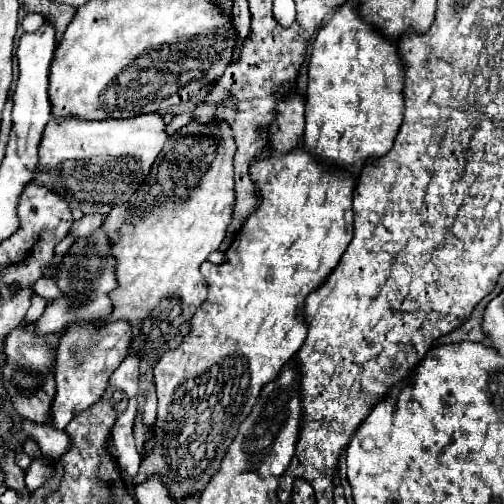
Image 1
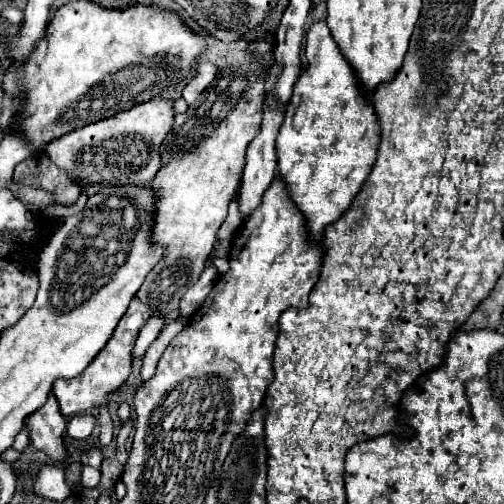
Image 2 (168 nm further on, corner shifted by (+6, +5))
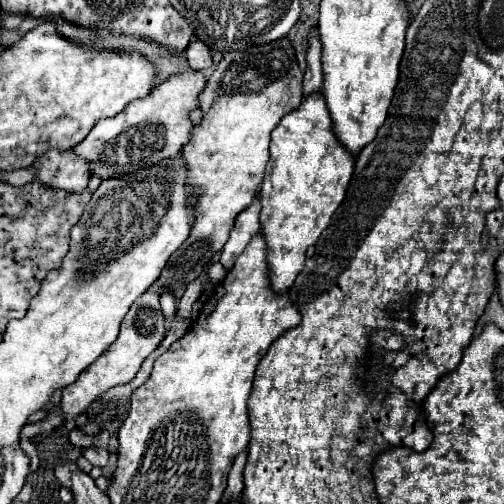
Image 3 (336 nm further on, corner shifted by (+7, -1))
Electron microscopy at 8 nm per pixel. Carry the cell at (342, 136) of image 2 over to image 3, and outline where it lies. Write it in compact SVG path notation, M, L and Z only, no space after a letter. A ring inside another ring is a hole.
M312 92L304 96L302 104L288 112L280 124L272 130L272 142L270 142L270 162L266 166L266 174L260 186L260 232L264 238L268 238L268 258L270 258L270 282L272 288L288 290L298 272L304 268L306 250L314 246L320 238L320 234L328 228L332 214L338 210L338 206L344 200L344 192L348 190L348 184L354 174L356 154L352 154L334 134L334 122L330 116L330 110L326 106L322 92Z

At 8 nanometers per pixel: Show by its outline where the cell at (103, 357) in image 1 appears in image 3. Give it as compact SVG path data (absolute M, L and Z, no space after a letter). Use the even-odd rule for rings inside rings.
M148 290L144 292L128 310L128 314L124 316L124 322L120 326L120 334L118 338L108 346L108 350L94 362L90 364L90 368L86 368L82 374L80 374L80 380L76 380L72 386L64 388L62 390L62 400L60 400L60 406L62 406L62 412L64 412L64 418L66 419L63 428L58 429L57 432L62 436L68 435L76 426L76 418L80 414L86 412L86 408L106 390L114 388L114 386L122 386L122 384L128 384L136 372L140 370L142 362L148 358L148 354L152 354L156 350L156 346L162 342L164 338L164 326L166 320L162 316L162 310L160 310L160 302L158 302L158 294Z

